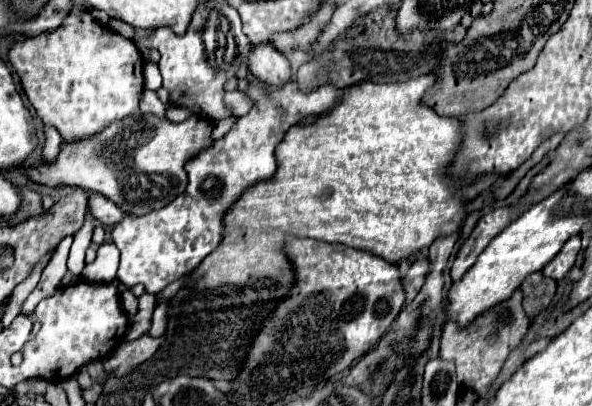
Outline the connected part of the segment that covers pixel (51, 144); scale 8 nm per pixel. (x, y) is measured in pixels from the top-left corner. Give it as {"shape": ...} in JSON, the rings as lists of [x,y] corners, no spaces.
{"shape":[[[45,126],[45,148],[43,148],[43,156],[45,156],[45,160],[47,162],[55,162],[55,158],[59,156],[59,152],[61,152],[61,136],[59,136],[59,132],[55,130],[55,128],[49,128],[49,126]]]}

